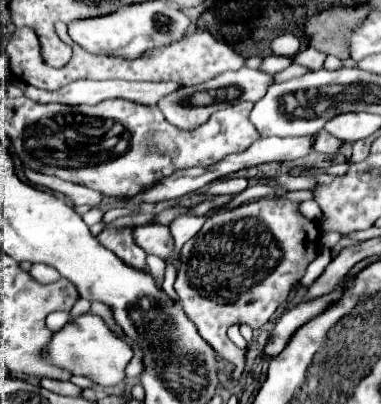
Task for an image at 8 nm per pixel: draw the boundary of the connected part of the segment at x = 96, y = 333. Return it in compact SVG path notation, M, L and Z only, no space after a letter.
M92 313L82 315L80 319L76 319L74 323L64 325L64 329L60 329L50 345L46 347L46 359L50 359L54 365L64 367L68 371L72 371L74 375L88 375L92 377L98 385L118 385L126 379L126 365L132 359L134 351L132 347L122 341L120 337L116 337L108 325Z

